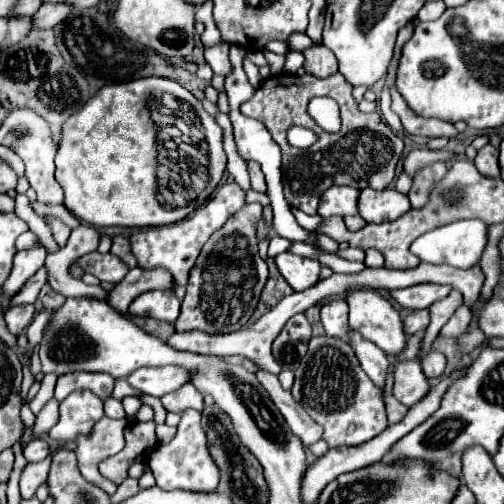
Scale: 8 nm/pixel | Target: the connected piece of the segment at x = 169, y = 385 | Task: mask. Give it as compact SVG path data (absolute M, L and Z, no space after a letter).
M143 367L133 371L127 381L147 395L163 397L189 383L189 375L185 375L185 367Z

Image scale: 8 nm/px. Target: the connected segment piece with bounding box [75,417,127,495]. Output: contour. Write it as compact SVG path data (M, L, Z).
M103 417L97 425L93 435L83 437L81 445L77 441L77 461L79 461L79 471L83 473L83 477L95 485L99 485L103 491L109 491L109 495L115 493L115 485L111 481L107 481L105 477L99 475L97 465L105 459L111 457L115 453L119 453L125 447L125 439L123 439L123 431L127 427L127 419L109 419Z

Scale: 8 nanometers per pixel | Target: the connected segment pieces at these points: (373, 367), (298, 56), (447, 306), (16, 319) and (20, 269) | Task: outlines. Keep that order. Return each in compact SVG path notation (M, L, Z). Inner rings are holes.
M349 329L349 343L357 355L357 359L361 361L363 371L371 377L371 381L379 387L383 387L385 383L385 373L389 369L389 357L373 343L369 343L367 339L361 339L361 335L357 335L357 331Z
M287 52L286 61L283 67L284 73L295 74L303 66L304 57L300 52Z
M451 291L445 299L437 301L437 303L431 303L429 305L429 313L431 313L431 323L429 327L425 329L425 335L421 339L421 351L419 351L419 361L421 357L431 349L435 337L439 335L441 327L449 321L449 317L455 313L455 309L463 303L463 295L459 291Z
M17 305L17 307L11 307L9 311L5 311L5 321L7 321L9 331L13 335L19 335L31 323L33 313L35 313L33 305Z
M41 243L29 247L29 249L25 249L25 251L15 253L13 271L11 271L9 279L7 279L5 285L3 285L3 293L5 293L7 299L13 297L13 295L21 289L21 285L23 285L35 271L39 271L39 269L43 267L45 255L47 255L47 251L45 251L45 247L43 247Z

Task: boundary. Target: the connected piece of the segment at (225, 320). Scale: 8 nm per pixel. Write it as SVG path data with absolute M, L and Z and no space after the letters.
M259 203L245 205L209 237L191 269L187 295L181 303L181 315L173 323L175 331L199 329L213 335L233 333L247 325L267 281L267 263L257 253L257 237L253 231L253 223L261 219L261 209L263 207Z

